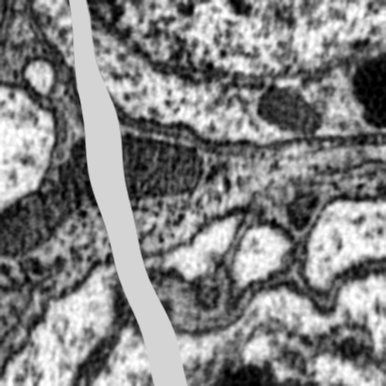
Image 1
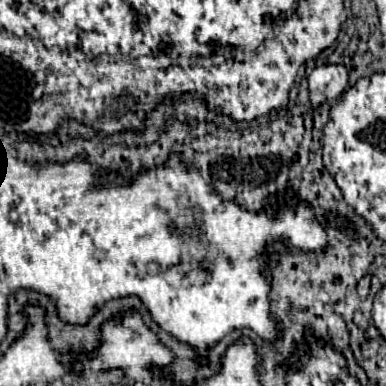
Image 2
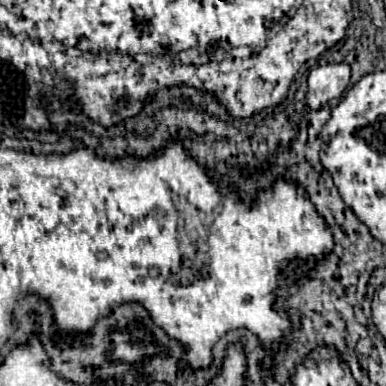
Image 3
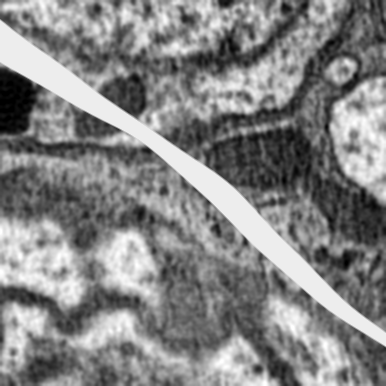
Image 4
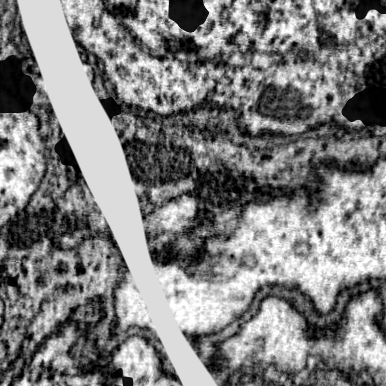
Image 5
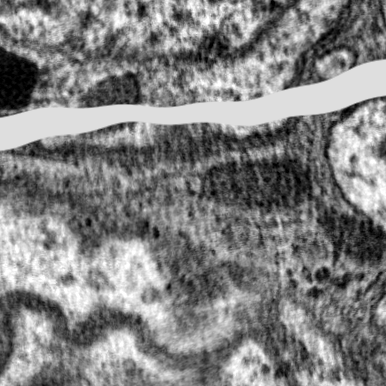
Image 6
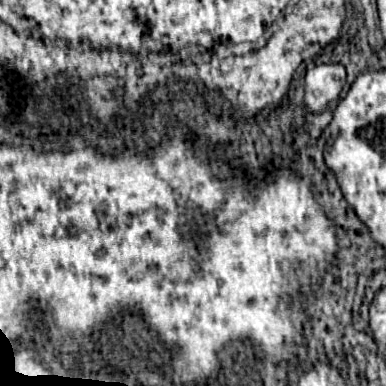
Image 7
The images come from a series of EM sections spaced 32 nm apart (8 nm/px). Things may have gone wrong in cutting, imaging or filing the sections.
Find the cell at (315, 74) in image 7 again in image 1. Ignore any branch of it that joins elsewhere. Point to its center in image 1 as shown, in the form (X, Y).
(39, 74)

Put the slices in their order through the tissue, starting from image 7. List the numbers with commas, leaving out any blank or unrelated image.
7, 3, 2, 5, 6, 4, 1

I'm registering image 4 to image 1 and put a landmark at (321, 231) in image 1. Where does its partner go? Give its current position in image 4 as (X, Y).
(62, 253)

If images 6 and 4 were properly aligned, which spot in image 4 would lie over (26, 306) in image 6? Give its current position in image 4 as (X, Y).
(18, 304)

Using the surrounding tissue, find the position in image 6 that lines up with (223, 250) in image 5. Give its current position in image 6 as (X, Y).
(177, 278)

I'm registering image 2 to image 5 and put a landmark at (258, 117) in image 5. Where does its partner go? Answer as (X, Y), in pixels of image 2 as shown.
(136, 121)

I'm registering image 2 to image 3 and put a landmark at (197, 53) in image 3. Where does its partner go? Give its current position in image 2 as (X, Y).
(198, 52)

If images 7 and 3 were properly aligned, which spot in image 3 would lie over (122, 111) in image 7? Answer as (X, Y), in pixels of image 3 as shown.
(122, 109)

